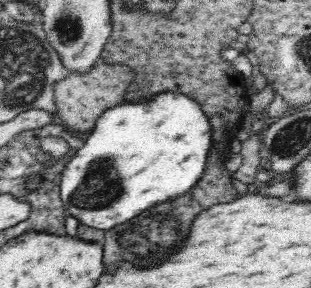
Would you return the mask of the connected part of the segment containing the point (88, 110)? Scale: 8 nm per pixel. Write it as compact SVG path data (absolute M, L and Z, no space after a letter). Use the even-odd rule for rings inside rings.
M102 58L86 71L68 71L53 85L56 114L64 121L64 127L70 127L70 129L80 132L90 131L100 114L124 100L124 91L133 81L135 74L134 69L126 64L110 64Z

